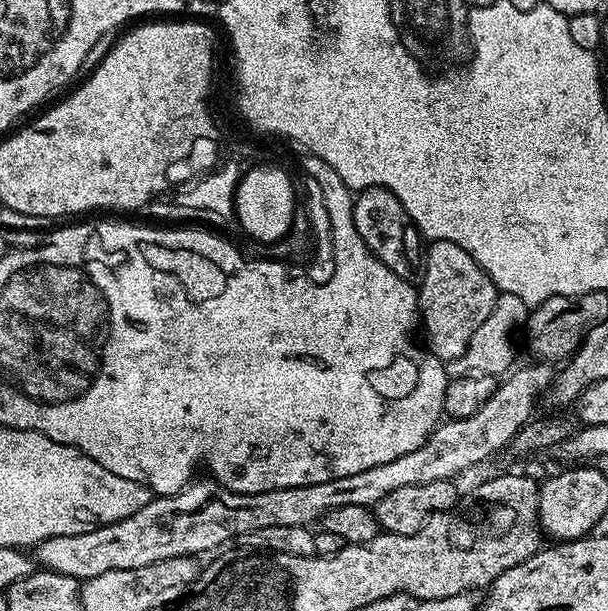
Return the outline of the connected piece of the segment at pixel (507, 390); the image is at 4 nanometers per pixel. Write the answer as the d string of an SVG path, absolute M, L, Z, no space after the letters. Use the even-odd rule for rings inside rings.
M532 362L529 368L519 368L497 383L496 393L488 399L486 406L482 406L482 410L470 414L470 418L445 419L436 425L430 438L426 438L418 450L410 450L410 454L402 454L402 458L394 458L394 462L382 462L382 466L370 466L370 470L362 470L362 474L350 474L346 478L318 482L314 486L266 490L258 494L231 492L211 479L197 479L185 484L181 492L156 496L150 503L144 504L142 510L134 510L130 518L114 520L101 528L88 528L86 534L44 539L35 545L35 563L41 569L73 576L83 582L98 578L98 574L106 574L106 570L134 570L166 558L196 558L199 552L215 553L227 545L224 544L227 540L235 541L242 534L254 530L266 530L266 526L312 526L315 520L317 523L338 506L372 508L386 498L386 494L401 486L423 486L426 482L459 477L459 472L490 459L503 448L505 451L511 445L514 434L518 434L518 430L533 419L536 399L547 393L554 376L551 371L548 373L549 365L544 362Z

